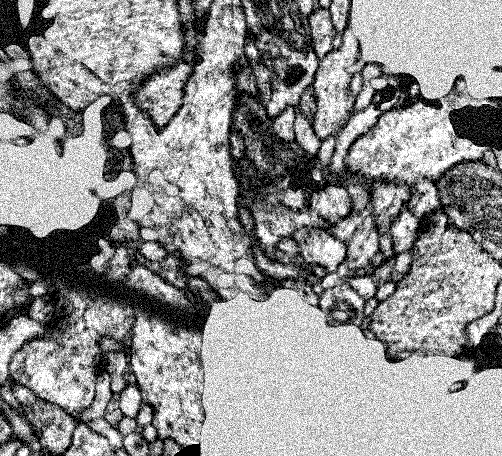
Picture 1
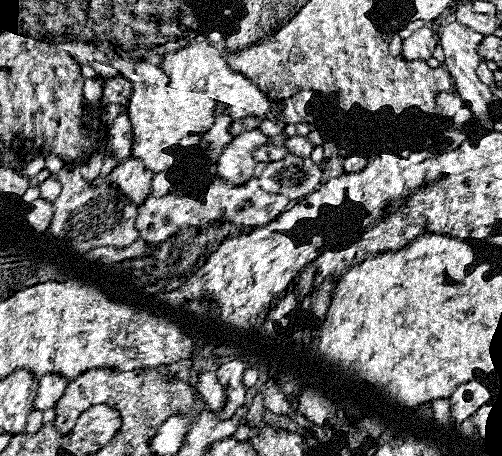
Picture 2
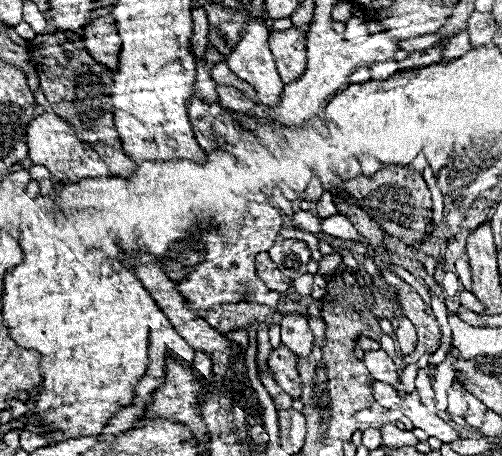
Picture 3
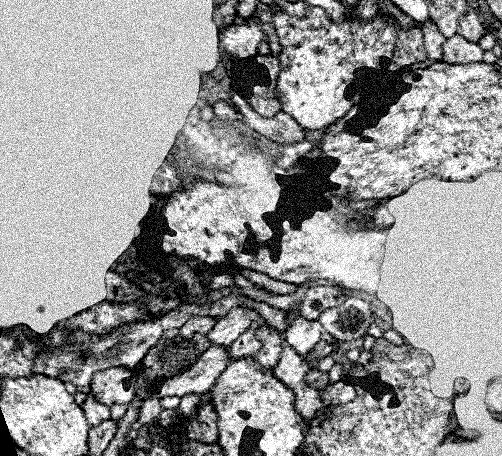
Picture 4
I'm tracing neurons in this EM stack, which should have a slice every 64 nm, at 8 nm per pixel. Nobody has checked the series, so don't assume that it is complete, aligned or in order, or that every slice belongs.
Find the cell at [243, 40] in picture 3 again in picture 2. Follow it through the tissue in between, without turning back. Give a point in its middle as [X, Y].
[248, 206]

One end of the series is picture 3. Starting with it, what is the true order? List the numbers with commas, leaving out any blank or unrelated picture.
3, 1, 4, 2

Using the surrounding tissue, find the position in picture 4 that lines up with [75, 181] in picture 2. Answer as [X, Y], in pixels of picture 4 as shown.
[159, 401]

